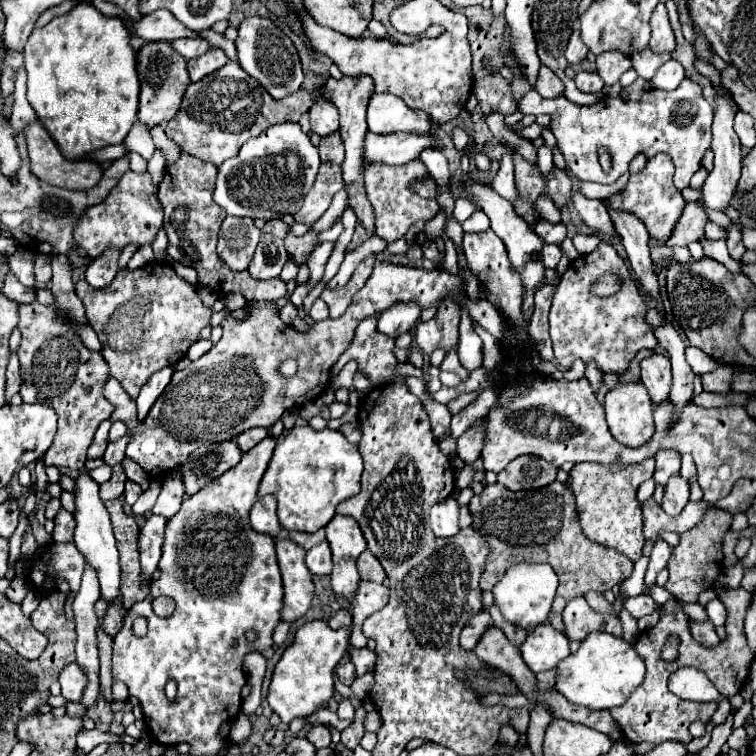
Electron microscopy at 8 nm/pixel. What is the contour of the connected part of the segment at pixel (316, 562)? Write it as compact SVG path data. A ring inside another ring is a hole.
M320 541L320 545L314 545L306 553L306 565L314 575L330 575L332 573L332 551L326 541Z

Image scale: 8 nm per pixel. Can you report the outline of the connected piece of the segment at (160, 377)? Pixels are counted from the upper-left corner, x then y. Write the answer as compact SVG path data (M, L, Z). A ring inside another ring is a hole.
M172 367L170 369L162 369L160 373L154 373L148 383L142 387L136 403L138 403L138 421L144 421L144 417L148 415L148 409L152 409L152 405L156 403L156 399L162 395L162 391L166 389L166 385L170 383L172 377Z

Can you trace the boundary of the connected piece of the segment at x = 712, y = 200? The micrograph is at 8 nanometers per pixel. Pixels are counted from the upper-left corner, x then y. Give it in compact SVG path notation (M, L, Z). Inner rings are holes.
M716 93L718 101L716 101L716 111L714 111L714 125L712 125L712 149L714 149L714 169L710 171L710 175L704 181L702 187L702 197L706 207L726 213L726 209L730 207L732 197L736 195L736 183L740 179L740 165L742 165L742 153L740 153L740 139L736 135L736 131L732 129L734 123L734 109L728 105L728 101L722 97L722 93Z

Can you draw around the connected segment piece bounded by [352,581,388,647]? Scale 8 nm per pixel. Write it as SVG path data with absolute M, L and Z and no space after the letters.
M362 581L358 587L358 595L352 605L354 629L352 629L352 647L366 647L366 637L362 633L362 623L372 613L380 611L388 603L388 587L380 583Z

